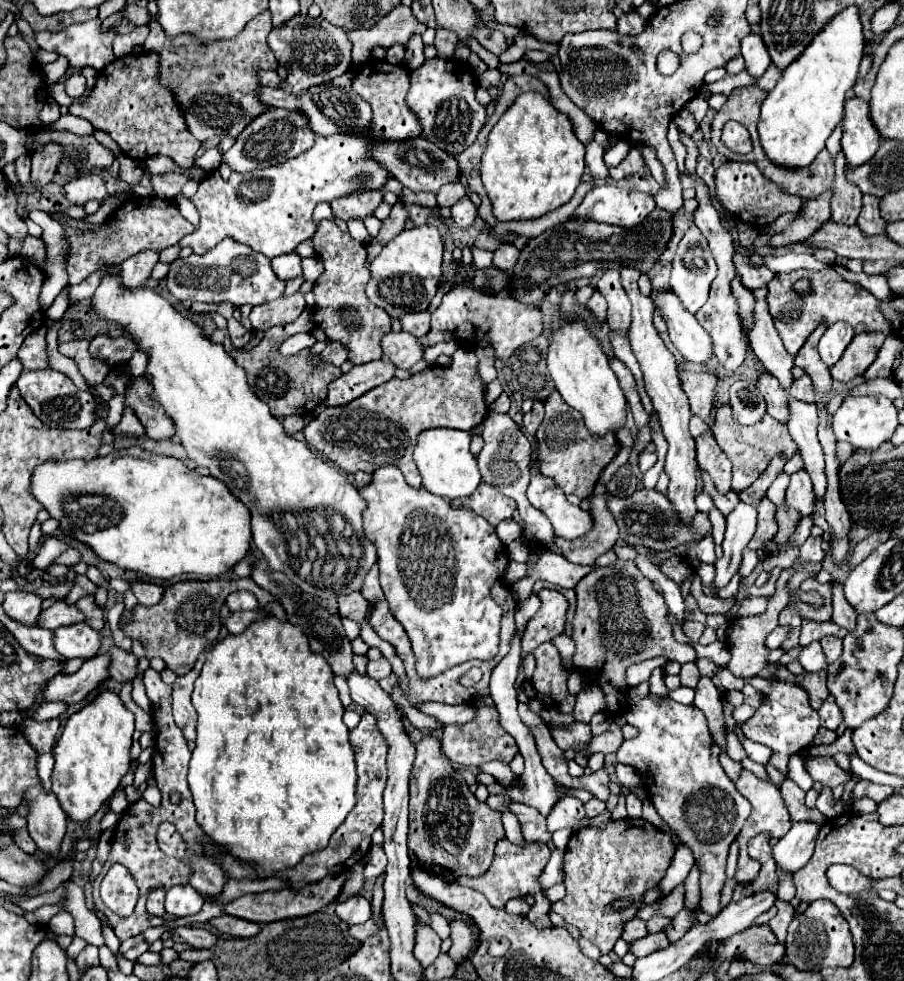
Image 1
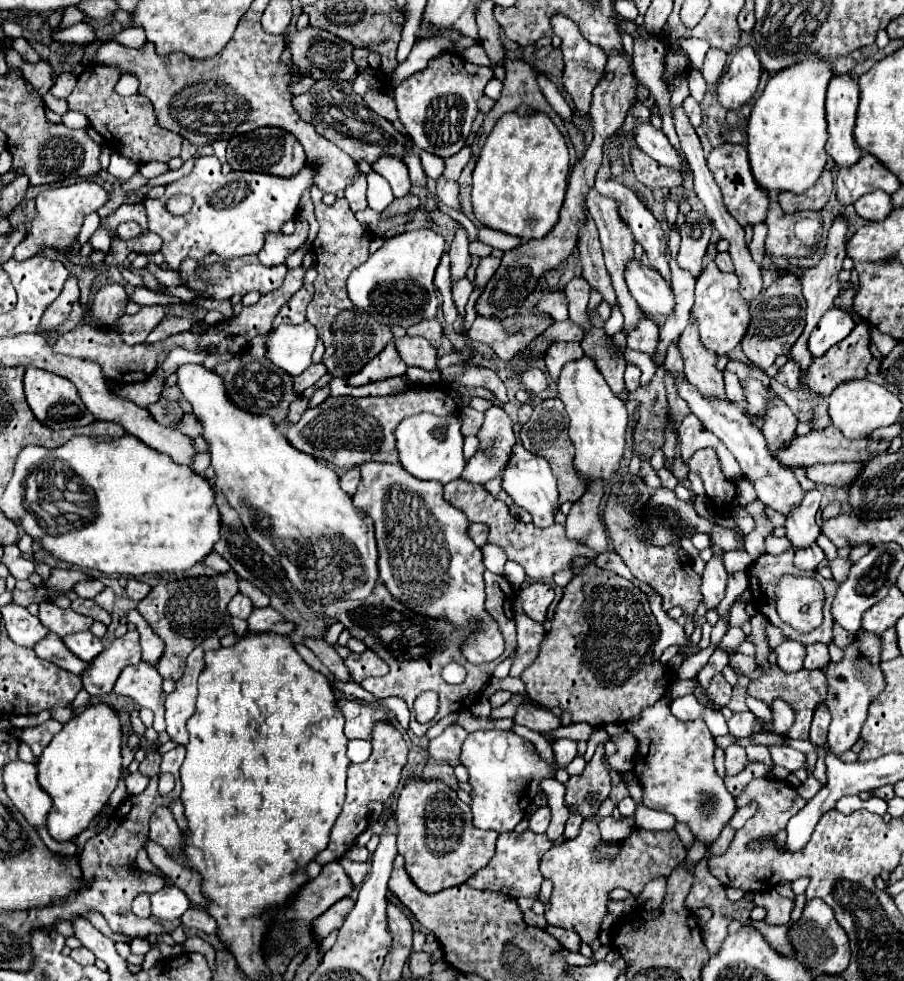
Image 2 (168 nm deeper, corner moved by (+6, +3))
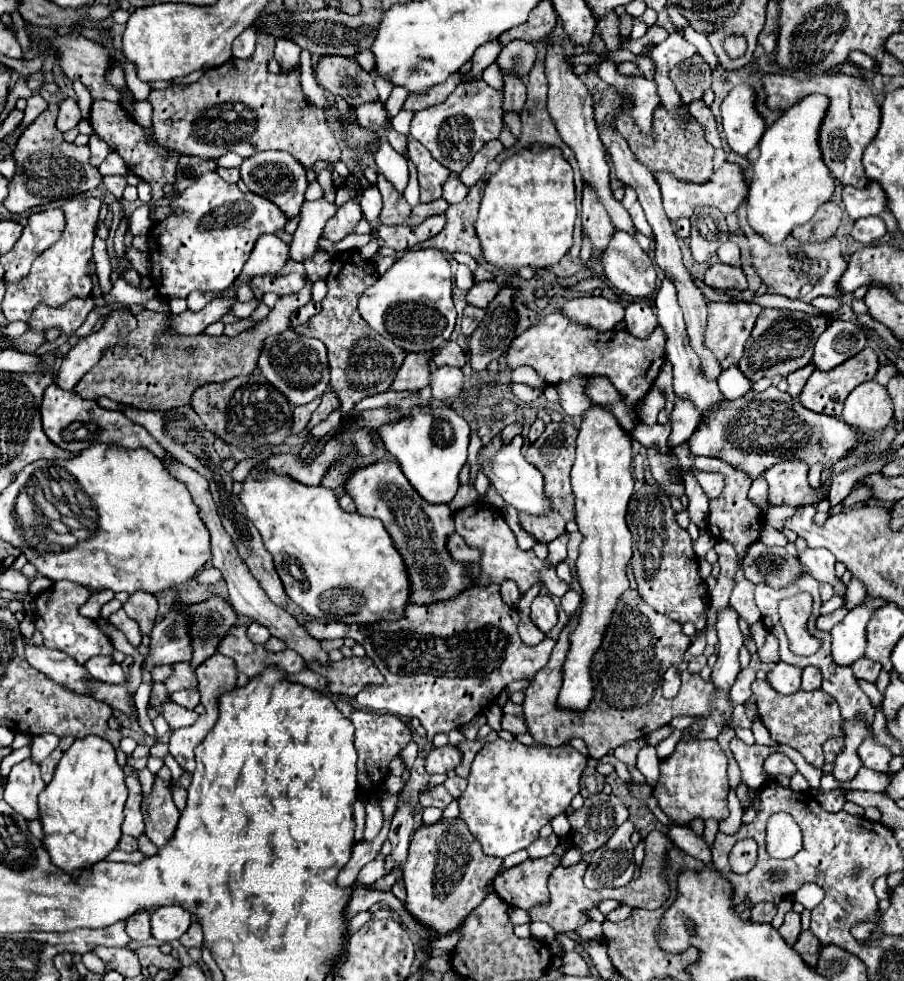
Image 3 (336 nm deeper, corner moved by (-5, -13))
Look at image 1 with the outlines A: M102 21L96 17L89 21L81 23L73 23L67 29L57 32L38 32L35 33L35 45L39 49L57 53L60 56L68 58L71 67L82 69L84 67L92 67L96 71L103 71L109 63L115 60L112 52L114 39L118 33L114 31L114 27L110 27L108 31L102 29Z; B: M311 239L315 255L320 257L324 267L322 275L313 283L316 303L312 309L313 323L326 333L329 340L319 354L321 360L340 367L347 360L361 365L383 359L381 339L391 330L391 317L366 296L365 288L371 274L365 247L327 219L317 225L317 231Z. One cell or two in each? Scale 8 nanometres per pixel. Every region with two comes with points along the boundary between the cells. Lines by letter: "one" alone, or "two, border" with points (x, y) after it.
A: one
B: two, border (329, 340), (339, 341), (347, 349), (349, 359)

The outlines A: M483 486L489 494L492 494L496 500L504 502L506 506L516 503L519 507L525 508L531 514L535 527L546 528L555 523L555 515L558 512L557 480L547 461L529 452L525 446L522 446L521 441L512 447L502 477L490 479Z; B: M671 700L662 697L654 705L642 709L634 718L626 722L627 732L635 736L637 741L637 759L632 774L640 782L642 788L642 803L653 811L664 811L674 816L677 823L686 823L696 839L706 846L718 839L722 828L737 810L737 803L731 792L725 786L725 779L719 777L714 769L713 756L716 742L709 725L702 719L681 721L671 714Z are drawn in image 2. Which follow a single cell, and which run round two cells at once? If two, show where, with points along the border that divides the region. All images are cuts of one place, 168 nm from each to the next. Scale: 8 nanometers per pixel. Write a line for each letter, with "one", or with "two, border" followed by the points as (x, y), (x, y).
A: two, border (500, 478), (501, 488), (513, 502)
B: one

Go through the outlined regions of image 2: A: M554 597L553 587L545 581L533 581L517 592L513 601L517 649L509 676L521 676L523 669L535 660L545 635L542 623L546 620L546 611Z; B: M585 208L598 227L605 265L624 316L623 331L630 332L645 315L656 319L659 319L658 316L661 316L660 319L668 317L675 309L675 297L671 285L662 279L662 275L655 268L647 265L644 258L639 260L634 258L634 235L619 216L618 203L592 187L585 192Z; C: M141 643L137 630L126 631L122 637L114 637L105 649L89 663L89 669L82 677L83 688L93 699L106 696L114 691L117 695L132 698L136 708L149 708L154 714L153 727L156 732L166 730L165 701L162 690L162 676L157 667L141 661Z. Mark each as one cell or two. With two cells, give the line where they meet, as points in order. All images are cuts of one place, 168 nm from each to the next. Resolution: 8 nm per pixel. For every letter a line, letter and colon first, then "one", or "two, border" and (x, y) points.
A: two, border (517, 595), (523, 611), (531, 619), (541, 623)
B: two, border (633, 257), (624, 267), (625, 285), (638, 307), (645, 314)
C: two, border (141, 661), (127, 665), (121, 670), (114, 682), (113, 690)

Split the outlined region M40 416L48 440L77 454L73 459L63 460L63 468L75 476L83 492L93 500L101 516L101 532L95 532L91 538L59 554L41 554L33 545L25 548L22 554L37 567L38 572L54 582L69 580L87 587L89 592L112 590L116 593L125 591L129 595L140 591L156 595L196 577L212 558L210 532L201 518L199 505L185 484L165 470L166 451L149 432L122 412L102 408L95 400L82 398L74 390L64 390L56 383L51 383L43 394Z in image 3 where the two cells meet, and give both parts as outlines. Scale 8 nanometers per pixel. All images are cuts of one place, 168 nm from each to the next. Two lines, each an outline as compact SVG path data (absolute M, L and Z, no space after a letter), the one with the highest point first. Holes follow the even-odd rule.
M51 383L43 394L40 416L48 440L69 452L78 454L95 444L104 444L126 449L145 448L161 461L166 456L165 449L149 432L140 424L129 420L122 412L102 408L95 400L82 398L74 390L64 390L56 383Z
M95 444L82 450L75 458L63 460L63 468L75 476L83 492L93 500L101 516L101 532L95 532L91 538L59 554L41 554L33 545L25 548L22 554L37 567L41 575L54 582L69 580L87 587L89 592L112 590L116 593L125 591L130 595L143 591L156 595L191 581L212 558L210 532L201 518L199 505L194 502L185 484L170 476L163 461L151 451Z

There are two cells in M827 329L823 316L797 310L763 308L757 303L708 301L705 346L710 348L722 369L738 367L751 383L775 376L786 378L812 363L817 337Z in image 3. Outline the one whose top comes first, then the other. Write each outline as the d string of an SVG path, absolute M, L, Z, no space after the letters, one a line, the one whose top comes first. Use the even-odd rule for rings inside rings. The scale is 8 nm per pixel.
M708 301L707 330L704 342L705 346L713 352L722 369L739 367L741 358L744 356L745 343L748 342L755 322L763 310L763 306L757 303Z
M764 308L755 322L748 342L745 343L744 356L738 368L748 376L751 383L762 378L773 379L775 376L786 378L792 372L812 363L814 344L825 329L827 320L823 316L811 316L797 310Z

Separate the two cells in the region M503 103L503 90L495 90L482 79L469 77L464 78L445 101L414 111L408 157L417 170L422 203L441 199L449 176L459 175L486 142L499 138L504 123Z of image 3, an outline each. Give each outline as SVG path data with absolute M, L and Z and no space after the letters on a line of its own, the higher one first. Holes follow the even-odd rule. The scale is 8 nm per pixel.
M464 78L445 101L414 111L410 136L425 146L430 156L452 175L459 175L486 142L499 138L504 123L503 103L503 90L495 90L482 79Z
M410 135L408 139L408 157L413 161L417 170L420 201L428 203L441 199L445 181L452 175L451 171L434 160L429 150L418 143L418 140L414 140Z

